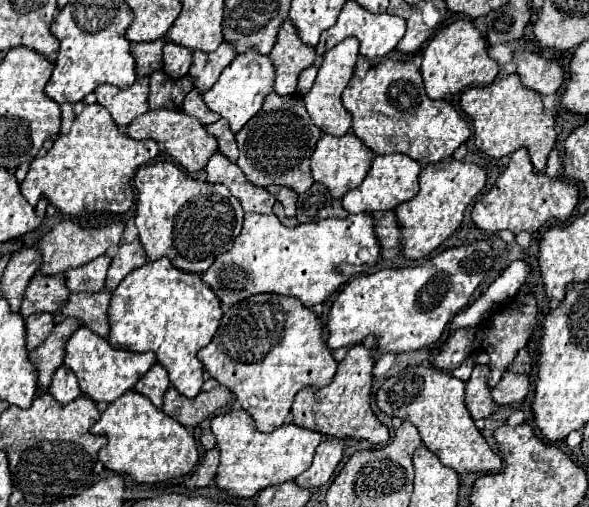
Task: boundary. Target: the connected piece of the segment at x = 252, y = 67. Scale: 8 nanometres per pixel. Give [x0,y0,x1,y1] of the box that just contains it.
[204,46,274,132]

